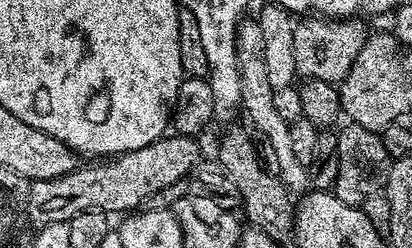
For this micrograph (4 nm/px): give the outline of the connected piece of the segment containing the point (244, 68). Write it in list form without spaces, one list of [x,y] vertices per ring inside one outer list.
[[[244,18],[237,26],[236,49],[238,50],[238,74],[242,74],[242,98],[240,99],[241,109],[252,119],[251,127],[261,133],[263,139],[274,146],[274,155],[278,157],[278,166],[275,171],[284,187],[292,194],[304,194],[309,191],[308,173],[305,165],[294,158],[294,149],[290,143],[290,130],[288,123],[282,119],[274,110],[274,88],[270,86],[270,80],[266,78],[266,45],[262,38],[262,26],[259,19]]]

